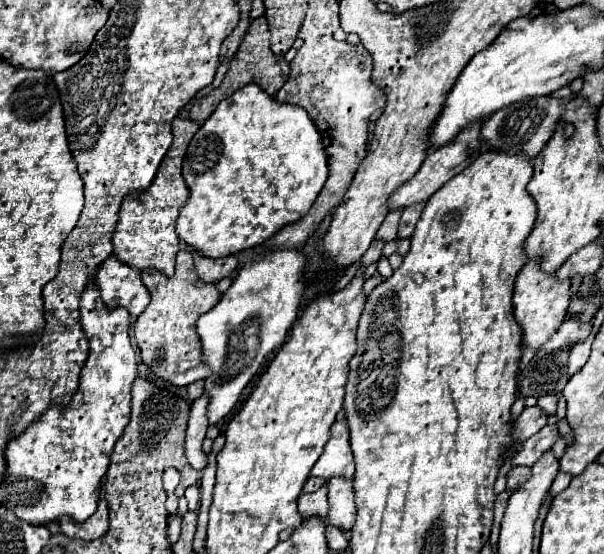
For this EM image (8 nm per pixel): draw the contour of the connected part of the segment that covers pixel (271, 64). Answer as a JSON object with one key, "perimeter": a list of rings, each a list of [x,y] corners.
{"perimeter":[[[257,17],[251,21],[247,33],[245,33],[245,39],[241,41],[233,61],[229,63],[229,71],[223,79],[223,83],[213,89],[209,95],[205,95],[203,99],[199,99],[197,103],[193,103],[191,107],[191,119],[197,121],[197,123],[205,123],[205,119],[213,113],[213,109],[225,99],[229,97],[231,93],[235,93],[237,89],[241,89],[243,85],[247,85],[249,81],[251,83],[257,83],[261,89],[265,89],[269,95],[275,95],[281,85],[287,81],[289,77],[289,63],[283,59],[283,57],[277,57],[273,55],[273,51],[269,49],[269,29],[267,29],[267,19],[265,17]]]}

